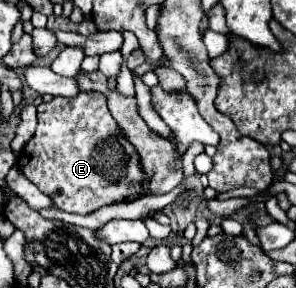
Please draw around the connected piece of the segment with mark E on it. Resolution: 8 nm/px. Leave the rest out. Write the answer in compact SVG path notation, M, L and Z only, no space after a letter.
M98 91L78 93L76 97L56 97L50 103L38 105L38 127L34 137L26 143L20 153L18 169L52 201L58 209L68 213L92 213L98 207L124 201L138 189L142 171L138 165L136 149L126 141L124 133L116 125L114 117L106 107L106 97Z

